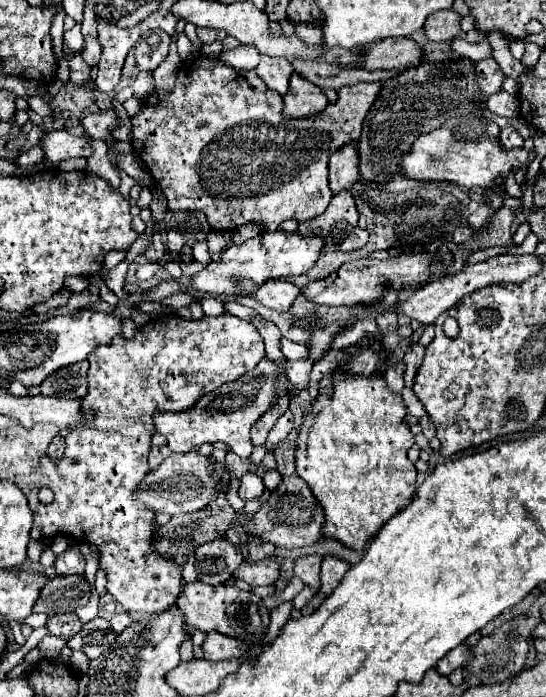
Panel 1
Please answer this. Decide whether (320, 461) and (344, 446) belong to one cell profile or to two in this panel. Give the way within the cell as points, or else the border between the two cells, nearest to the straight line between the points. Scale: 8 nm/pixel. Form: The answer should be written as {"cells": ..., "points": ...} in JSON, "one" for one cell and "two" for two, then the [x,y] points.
{"cells":"one","points":[[315,458],[334,455]]}

